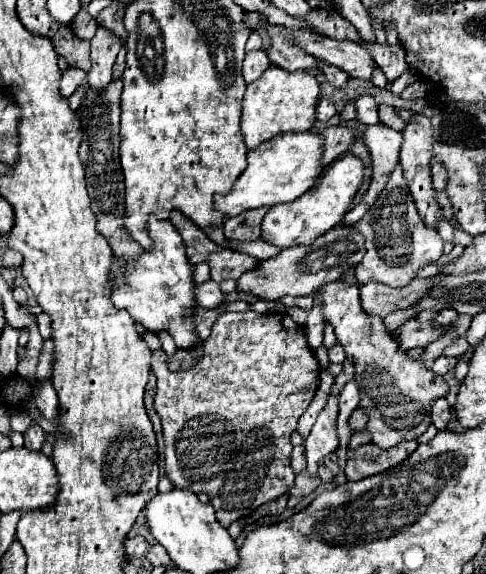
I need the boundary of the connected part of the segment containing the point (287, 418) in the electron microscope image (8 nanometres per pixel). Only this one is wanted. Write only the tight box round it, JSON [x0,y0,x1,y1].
[151,310,319,528]

